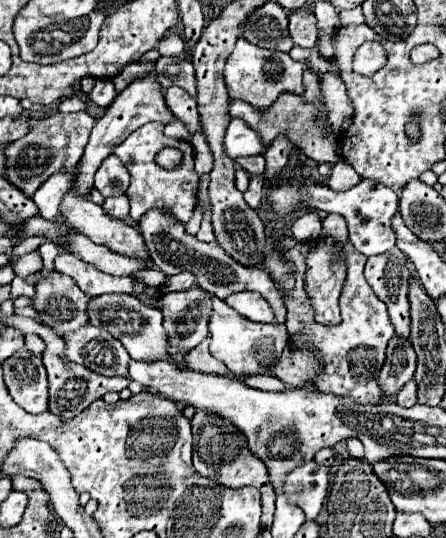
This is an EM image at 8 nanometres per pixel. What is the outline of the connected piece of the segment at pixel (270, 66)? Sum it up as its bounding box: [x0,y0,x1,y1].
[223,38,305,112]

